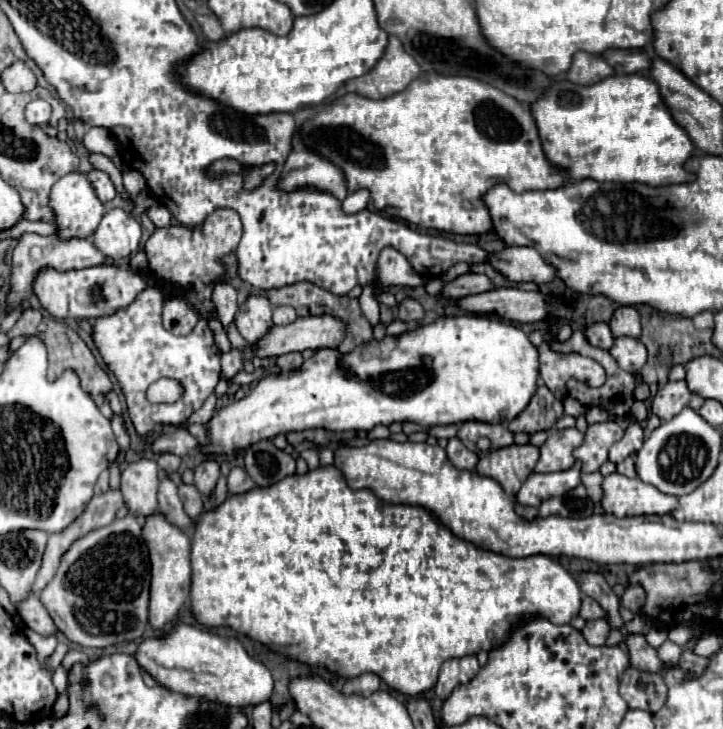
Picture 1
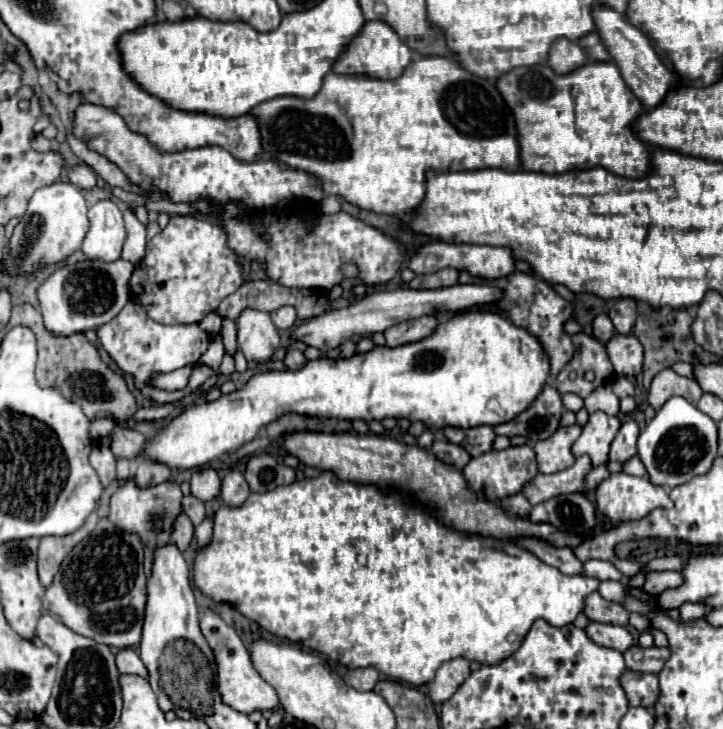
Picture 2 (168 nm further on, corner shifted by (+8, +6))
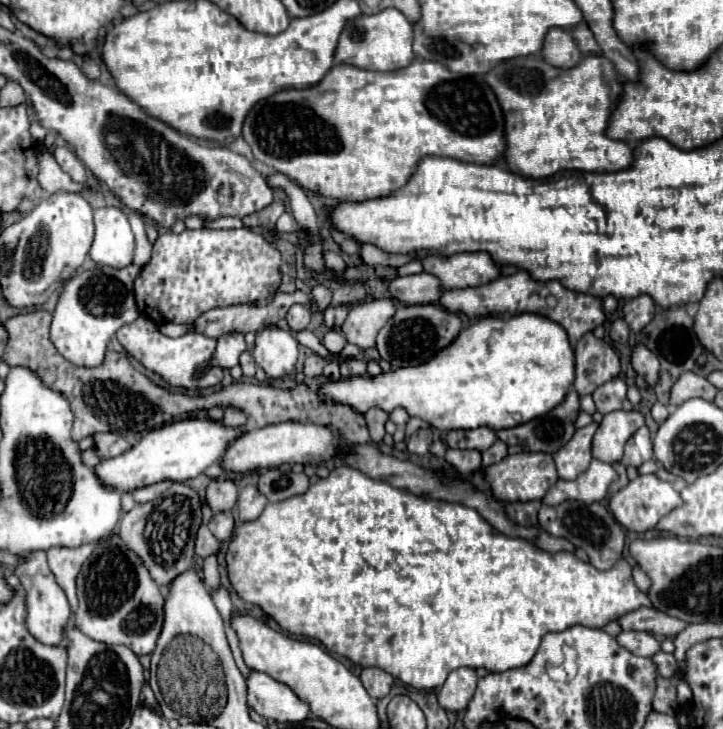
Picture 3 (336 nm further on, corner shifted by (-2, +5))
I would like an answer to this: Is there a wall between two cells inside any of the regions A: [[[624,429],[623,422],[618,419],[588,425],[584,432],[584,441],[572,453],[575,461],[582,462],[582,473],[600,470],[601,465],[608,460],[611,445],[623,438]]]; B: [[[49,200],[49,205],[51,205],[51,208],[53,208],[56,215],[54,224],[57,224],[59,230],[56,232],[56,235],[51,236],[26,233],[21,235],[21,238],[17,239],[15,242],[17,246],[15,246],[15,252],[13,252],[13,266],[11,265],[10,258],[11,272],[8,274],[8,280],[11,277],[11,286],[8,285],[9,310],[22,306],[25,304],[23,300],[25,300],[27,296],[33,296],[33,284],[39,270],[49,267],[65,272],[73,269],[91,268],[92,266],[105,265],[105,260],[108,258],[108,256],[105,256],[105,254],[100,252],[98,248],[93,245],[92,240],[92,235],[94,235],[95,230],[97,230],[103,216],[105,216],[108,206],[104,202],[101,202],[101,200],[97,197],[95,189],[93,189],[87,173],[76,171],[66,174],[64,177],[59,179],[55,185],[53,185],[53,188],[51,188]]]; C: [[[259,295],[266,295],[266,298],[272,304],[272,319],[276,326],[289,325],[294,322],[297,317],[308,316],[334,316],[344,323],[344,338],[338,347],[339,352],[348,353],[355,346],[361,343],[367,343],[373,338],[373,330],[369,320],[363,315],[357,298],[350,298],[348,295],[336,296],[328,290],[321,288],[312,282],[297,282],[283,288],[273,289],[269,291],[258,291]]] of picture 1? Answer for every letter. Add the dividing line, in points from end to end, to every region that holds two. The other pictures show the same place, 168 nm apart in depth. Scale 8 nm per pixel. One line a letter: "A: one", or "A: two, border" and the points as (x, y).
A: one
B: two, border (56, 235), (64, 239), (69, 237), (91, 237)
C: two, border (272, 307), (283, 304), (289, 305), (298, 316)

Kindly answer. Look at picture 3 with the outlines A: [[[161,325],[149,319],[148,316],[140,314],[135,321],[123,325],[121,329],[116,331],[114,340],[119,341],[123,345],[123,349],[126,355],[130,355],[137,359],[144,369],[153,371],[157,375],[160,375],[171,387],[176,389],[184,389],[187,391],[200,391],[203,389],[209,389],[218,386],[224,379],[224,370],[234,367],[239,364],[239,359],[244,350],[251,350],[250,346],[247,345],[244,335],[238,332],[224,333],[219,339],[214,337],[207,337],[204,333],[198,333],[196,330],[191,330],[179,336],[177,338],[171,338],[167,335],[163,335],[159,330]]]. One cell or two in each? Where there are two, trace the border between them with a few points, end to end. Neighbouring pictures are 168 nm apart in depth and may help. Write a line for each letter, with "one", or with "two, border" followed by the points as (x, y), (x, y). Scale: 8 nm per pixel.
A: two, border (217, 339), (210, 359), (195, 369), (195, 375), (199, 377), (212, 366), (223, 370)

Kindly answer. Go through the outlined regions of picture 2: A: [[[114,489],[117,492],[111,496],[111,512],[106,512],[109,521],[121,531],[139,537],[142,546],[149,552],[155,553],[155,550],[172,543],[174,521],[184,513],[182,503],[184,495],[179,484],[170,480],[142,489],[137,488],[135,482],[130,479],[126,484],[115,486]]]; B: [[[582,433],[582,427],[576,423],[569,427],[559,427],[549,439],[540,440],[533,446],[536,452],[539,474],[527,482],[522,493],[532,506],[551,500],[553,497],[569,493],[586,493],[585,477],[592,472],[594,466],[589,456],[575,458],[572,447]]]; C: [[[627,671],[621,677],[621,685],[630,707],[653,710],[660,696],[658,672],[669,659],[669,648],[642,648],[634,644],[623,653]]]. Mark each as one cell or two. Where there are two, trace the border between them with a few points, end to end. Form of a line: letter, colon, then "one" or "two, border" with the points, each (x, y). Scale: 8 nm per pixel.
A: one
B: two, border (576, 458), (565, 469), (553, 473), (540, 473)
C: two, border (628, 670), (633, 669), (635, 671), (657, 674)

